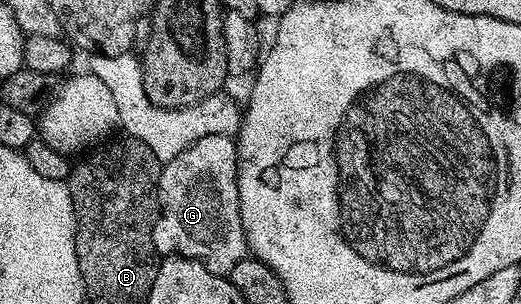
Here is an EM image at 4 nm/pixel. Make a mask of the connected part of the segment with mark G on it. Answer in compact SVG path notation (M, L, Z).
M207 135L198 141L191 143L189 147L181 154L176 155L170 161L164 162L161 178L159 179L159 187L157 188L157 200L159 202L159 212L157 221L153 225L153 242L157 248L158 254L176 255L179 257L190 257L199 263L203 263L203 267L207 267L207 271L228 275L235 267L235 263L239 263L247 256L247 246L245 244L245 232L243 231L243 219L239 211L239 183L237 182L237 143L232 136Z

